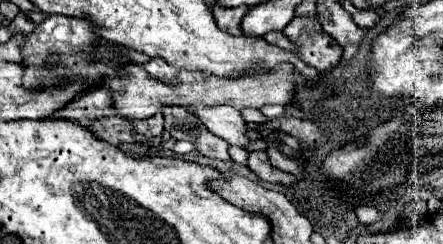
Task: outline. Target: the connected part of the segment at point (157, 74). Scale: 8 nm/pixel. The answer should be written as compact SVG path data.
M152 58L148 64L144 64L144 70L148 72L150 78L158 78L158 80L164 80L164 82L170 82L174 78L174 74L178 72L176 68L162 62L162 58Z

